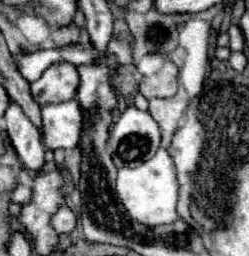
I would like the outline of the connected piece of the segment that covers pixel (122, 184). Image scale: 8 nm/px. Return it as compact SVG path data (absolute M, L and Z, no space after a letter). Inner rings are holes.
M160 148L150 160L144 160L136 168L124 166L118 170L116 190L122 206L126 212L144 226L158 226L158 224L172 224L176 214L176 200L178 200L178 180L174 172L174 162L170 154Z

